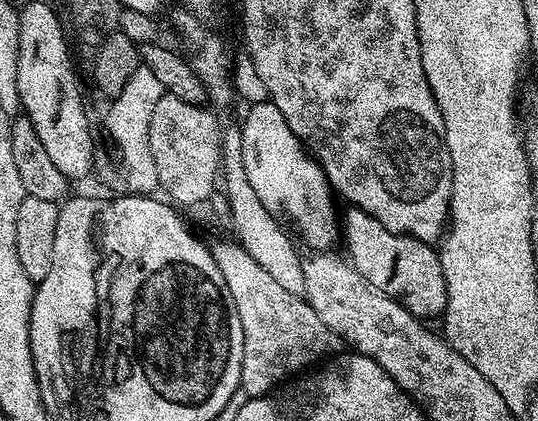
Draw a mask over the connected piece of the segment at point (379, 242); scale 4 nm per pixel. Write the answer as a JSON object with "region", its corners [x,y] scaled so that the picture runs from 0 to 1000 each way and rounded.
{"region":[[[654,489],[643,496],[638,504],[638,580],[641,570],[639,596],[656,639],[675,651],[697,689],[712,689],[712,698],[734,708],[734,717],[749,724],[766,751],[825,753],[835,701],[814,591],[784,570],[719,546],[712,527],[690,518],[690,508],[675,499]]]}

